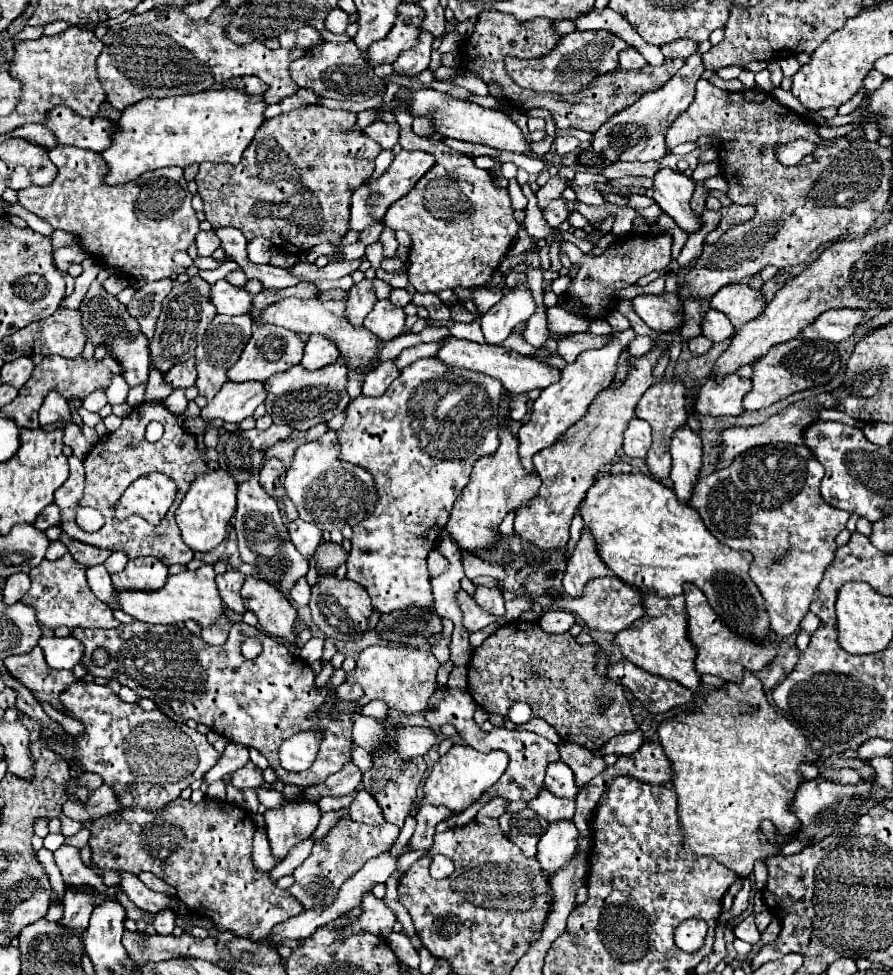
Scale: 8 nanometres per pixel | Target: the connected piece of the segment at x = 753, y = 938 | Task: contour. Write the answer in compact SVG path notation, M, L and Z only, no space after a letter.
M746 916L740 924L736 924L734 934L736 934L736 938L740 938L744 942L750 942L750 944L760 942L760 932L758 932L758 928L754 924L754 916Z

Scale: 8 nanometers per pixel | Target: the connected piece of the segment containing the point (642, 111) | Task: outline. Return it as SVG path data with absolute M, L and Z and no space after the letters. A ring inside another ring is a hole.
M692 54L686 58L684 66L658 90L646 92L640 96L632 106L616 112L606 124L600 126L598 132L594 132L592 138L592 150L602 156L606 162L648 162L648 160L660 160L664 154L668 154L666 144L664 144L664 134L666 126L690 106L694 98L694 88L704 72L704 64L700 54Z

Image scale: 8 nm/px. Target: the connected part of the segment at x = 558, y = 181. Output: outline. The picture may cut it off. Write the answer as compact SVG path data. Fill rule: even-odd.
M560 174L550 176L550 180L548 180L548 182L538 190L538 194L536 194L536 196L538 196L538 206L542 208L542 206L550 204L554 198L560 198L566 186L568 186L568 184L566 184L564 178L560 178Z

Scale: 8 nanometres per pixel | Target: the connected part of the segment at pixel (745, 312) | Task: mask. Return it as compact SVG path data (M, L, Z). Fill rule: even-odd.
M730 284L730 286L720 288L712 296L710 306L714 310L724 312L734 328L740 328L742 324L762 314L764 298L758 290L750 288L748 284Z

